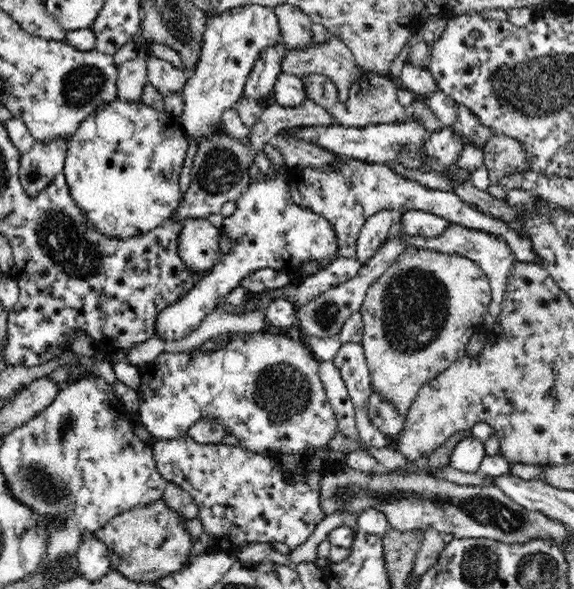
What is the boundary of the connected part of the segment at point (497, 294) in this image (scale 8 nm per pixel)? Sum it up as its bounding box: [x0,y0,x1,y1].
[404,225,516,319]

